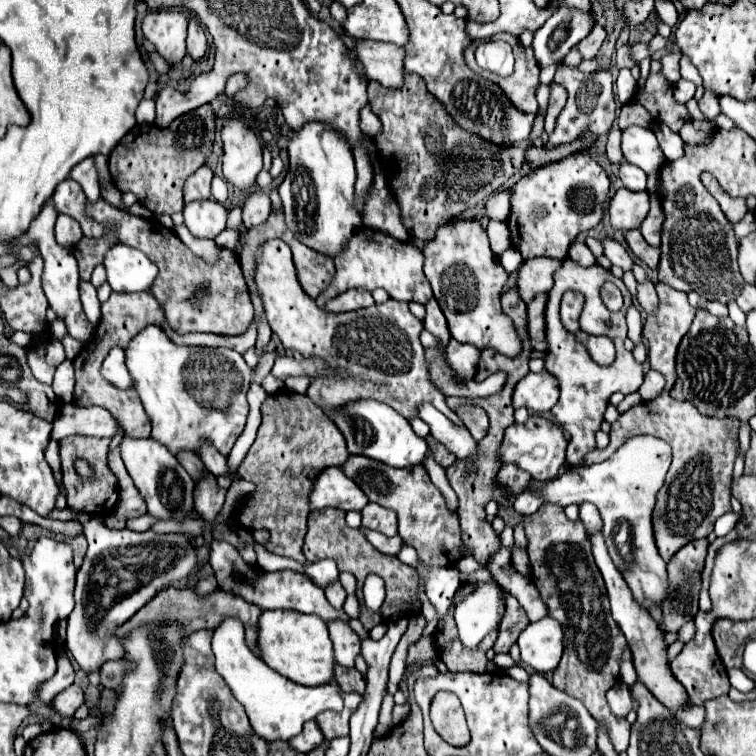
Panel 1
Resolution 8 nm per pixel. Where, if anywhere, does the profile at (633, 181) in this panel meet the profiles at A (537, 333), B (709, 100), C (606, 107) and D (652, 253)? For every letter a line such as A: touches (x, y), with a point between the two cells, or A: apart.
A: apart
B: apart
C: apart
D: apart

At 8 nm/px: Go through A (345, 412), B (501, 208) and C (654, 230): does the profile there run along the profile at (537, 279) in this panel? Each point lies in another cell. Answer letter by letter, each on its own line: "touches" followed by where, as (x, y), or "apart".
A: apart
B: apart
C: apart

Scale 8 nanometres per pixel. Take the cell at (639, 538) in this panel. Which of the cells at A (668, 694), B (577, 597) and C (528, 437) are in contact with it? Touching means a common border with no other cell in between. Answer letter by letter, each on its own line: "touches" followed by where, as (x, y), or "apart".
A: touches (620, 574)
B: touches (555, 503)
C: touches (550, 479)

